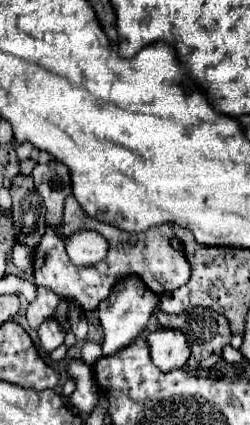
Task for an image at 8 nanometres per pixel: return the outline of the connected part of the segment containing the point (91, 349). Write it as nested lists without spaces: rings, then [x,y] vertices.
[[[85,340],[83,348],[81,348],[81,356],[87,365],[93,365],[102,355],[102,348],[97,342]]]

